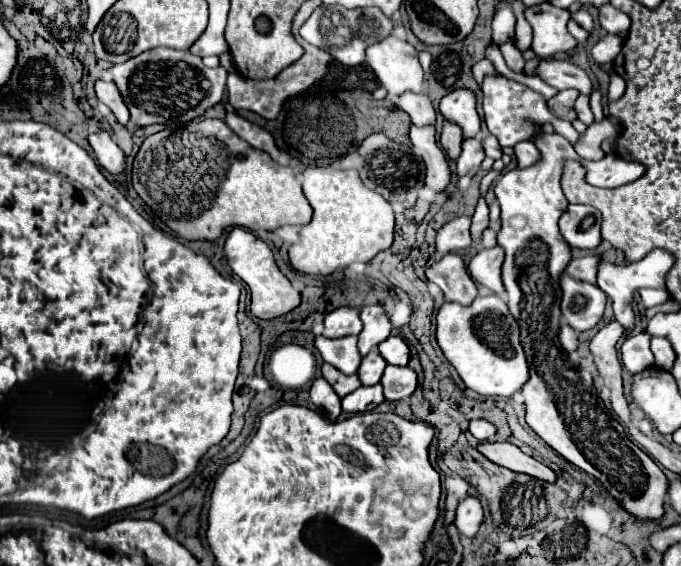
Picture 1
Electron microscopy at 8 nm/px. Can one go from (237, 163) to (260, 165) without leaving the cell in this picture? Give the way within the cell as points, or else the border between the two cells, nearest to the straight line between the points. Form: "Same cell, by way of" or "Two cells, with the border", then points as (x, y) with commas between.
Same cell, by way of (247, 168)

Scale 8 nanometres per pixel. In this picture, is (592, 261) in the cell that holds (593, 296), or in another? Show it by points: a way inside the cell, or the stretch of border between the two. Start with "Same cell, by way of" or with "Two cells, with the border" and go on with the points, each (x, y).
Two cells, with the border (565, 272), (568, 272), (568, 275), (571, 275), (571, 278), (579, 279), (580, 281), (585, 281), (586, 283), (597, 284)

